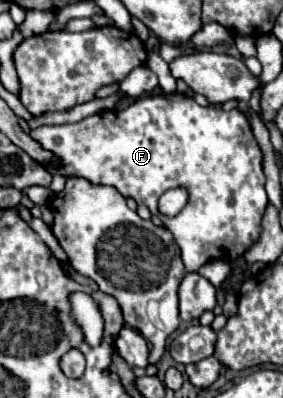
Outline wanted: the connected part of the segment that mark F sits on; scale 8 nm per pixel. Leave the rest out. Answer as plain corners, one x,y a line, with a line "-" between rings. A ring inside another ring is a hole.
181,93
149,95
137,99
121,111
101,111
85,117
79,123
43,125
31,129
31,137
63,159
63,167
59,167
59,171
47,167
51,173
61,173
65,177
83,177
91,183
111,185
123,197
131,197
139,205
149,207
149,211
157,215
173,233
181,249
181,259
187,273
197,271
201,265
215,259
233,261
243,255
259,237
261,217
267,207
263,151
251,131
251,125
247,123
247,117
237,109
225,111
215,109
213,105
201,107
195,99
-
175,187
187,189
189,201
179,215
165,217
157,211
157,199
165,191

